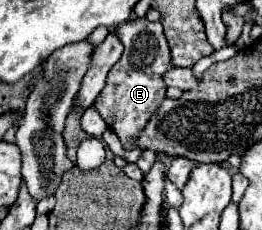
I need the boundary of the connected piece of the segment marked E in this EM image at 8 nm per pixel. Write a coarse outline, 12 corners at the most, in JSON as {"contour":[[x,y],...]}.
{"contour":[[159,22],[115,28],[125,50],[95,106],[133,150],[173,68]]}

